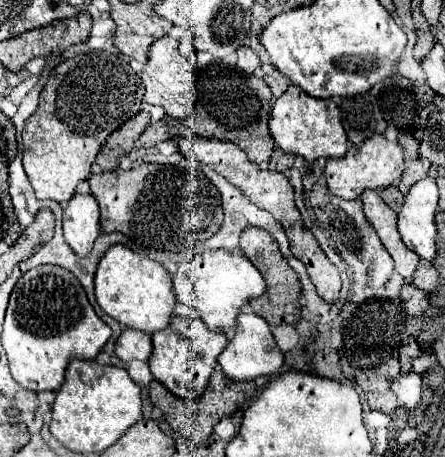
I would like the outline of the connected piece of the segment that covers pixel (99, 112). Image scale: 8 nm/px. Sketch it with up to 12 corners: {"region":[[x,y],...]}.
{"region":[[119,52],[63,60],[23,130],[41,200],[69,202],[141,110]]}

